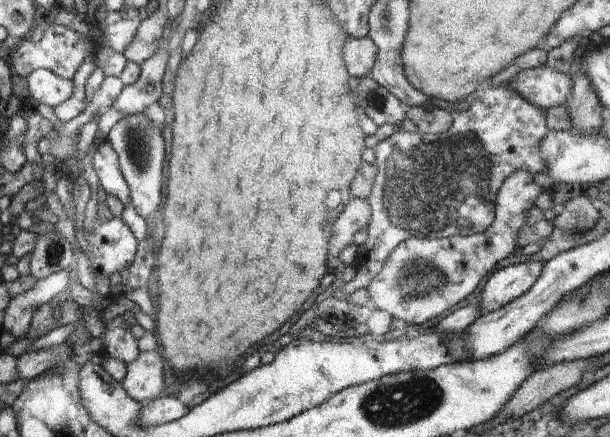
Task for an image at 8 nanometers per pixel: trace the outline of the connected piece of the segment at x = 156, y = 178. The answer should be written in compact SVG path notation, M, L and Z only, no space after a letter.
M143 113L128 115L111 128L107 138L117 153L120 171L130 188L130 202L143 218L155 216L161 204L161 178L165 149L162 133L153 128Z

